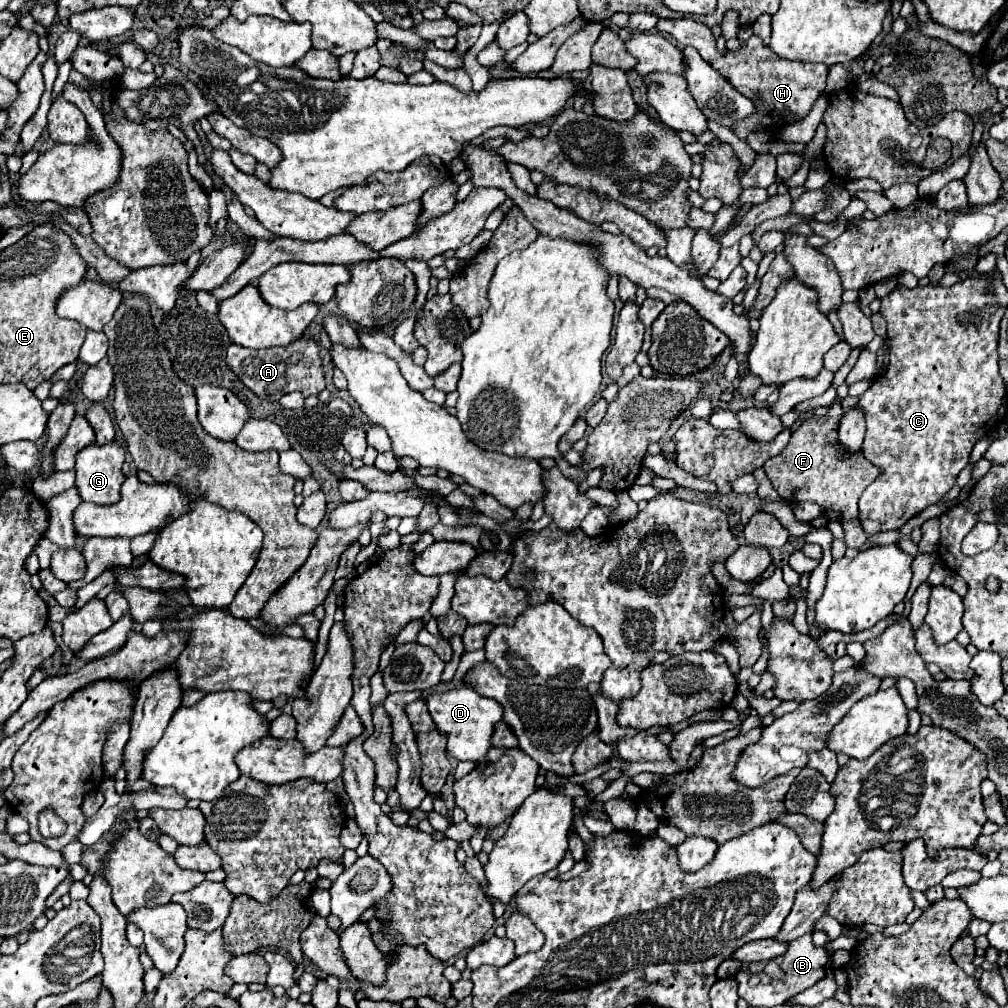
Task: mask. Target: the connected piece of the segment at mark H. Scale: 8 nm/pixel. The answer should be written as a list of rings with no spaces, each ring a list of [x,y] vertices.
[[[690,18],[660,20],[656,28],[660,32],[670,34],[682,46],[694,46],[714,70],[718,70],[728,82],[732,82],[732,86],[738,92],[742,92],[744,96],[754,100],[754,104],[756,104],[754,114],[732,124],[732,130],[738,138],[746,138],[752,132],[770,132],[772,134],[776,128],[782,128],[786,124],[806,118],[808,112],[812,110],[816,98],[822,94],[822,90],[826,86],[828,66],[780,58],[778,54],[772,54],[772,50],[768,50],[768,46],[764,46],[762,40],[756,36],[752,36],[750,40],[746,40],[742,44],[742,52],[732,52],[732,50],[720,52],[716,48],[712,30]]]

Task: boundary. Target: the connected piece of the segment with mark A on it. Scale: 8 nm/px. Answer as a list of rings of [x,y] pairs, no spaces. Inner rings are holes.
[[[298,338],[284,348],[268,348],[268,350],[250,350],[244,346],[232,344],[226,354],[226,364],[230,370],[262,400],[278,402],[288,392],[302,392],[304,396],[320,394],[326,388],[320,348],[312,338]]]

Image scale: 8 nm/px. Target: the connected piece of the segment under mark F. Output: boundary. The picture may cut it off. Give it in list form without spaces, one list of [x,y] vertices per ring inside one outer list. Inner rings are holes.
[[[834,402],[834,406],[828,410],[826,416],[822,418],[810,416],[808,420],[804,420],[792,432],[792,438],[786,444],[786,448],[764,464],[764,472],[782,500],[786,502],[812,500],[840,514],[846,546],[860,548],[868,536],[864,534],[858,522],[858,498],[868,488],[868,484],[878,478],[880,470],[872,466],[864,458],[864,454],[854,454],[854,456],[840,454],[842,446],[838,444],[838,432],[836,432],[838,416],[840,416],[840,402]]]

